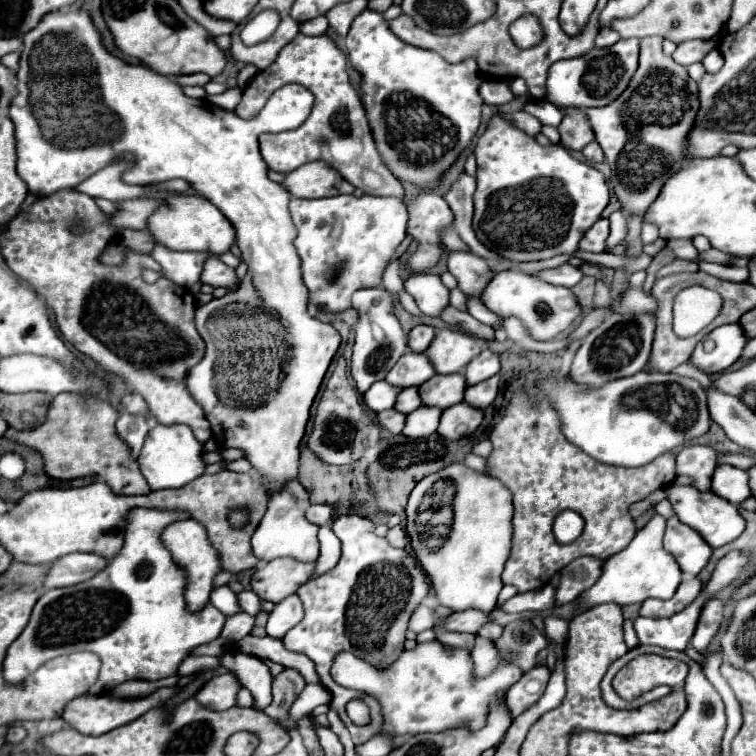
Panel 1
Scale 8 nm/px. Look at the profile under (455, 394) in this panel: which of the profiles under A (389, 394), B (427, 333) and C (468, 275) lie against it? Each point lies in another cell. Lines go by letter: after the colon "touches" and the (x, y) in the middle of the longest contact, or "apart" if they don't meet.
A: apart
B: apart
C: apart

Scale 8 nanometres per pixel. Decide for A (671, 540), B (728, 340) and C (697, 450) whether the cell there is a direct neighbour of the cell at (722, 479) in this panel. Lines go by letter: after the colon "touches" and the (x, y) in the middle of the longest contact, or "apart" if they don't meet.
A: apart
B: apart
C: touches (712, 478)

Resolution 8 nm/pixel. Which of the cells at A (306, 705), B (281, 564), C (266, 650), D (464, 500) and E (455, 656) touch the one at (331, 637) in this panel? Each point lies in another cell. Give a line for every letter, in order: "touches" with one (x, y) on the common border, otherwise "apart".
A: touches (328, 691)
B: touches (302, 584)
C: touches (305, 656)
D: touches (422, 569)
E: touches (361, 660)

